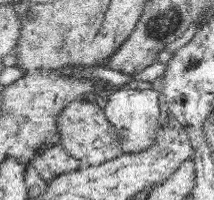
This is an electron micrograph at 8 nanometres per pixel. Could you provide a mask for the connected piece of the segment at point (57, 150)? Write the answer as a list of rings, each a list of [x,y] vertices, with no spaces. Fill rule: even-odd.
[[[60,144],[47,145],[40,148],[34,158],[32,164],[45,181],[52,180],[57,176],[74,172],[83,167],[81,160],[75,159],[64,152],[63,146]]]

